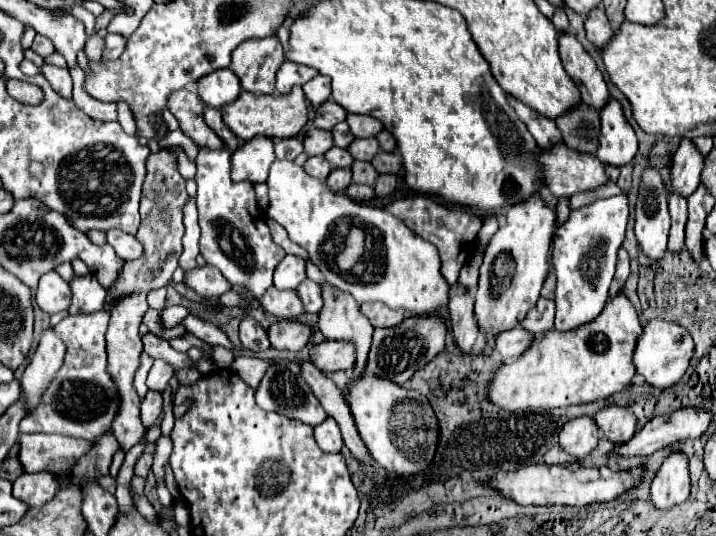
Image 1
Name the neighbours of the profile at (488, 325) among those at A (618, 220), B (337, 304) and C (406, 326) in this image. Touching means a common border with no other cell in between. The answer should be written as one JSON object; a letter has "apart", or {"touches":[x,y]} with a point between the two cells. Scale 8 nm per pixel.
{"A":{"touches":[550,249]},"B":"apart","C":"apart"}

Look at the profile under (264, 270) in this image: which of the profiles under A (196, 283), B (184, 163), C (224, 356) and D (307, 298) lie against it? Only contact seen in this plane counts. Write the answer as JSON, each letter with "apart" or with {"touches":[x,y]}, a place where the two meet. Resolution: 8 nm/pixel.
{"A":{"touches":[221,273]},"B":{"touches":[196,168]},"C":"apart","D":"apart"}

